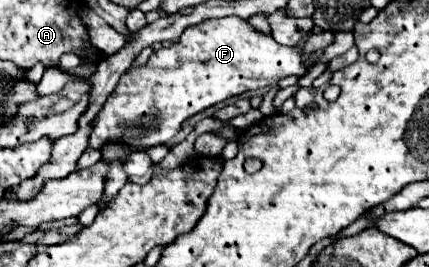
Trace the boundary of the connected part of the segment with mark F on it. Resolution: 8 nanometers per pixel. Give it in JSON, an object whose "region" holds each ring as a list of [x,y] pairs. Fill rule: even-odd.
{"region":[[[239,17],[203,21],[183,31],[179,43],[161,47],[151,53],[145,65],[131,67],[121,75],[115,91],[91,121],[87,147],[101,149],[107,143],[127,143],[131,149],[147,149],[163,145],[179,133],[185,119],[229,97],[273,87],[289,75],[301,77],[309,71],[309,63],[321,55],[323,51],[315,51],[307,59],[303,49],[283,47]]]}

